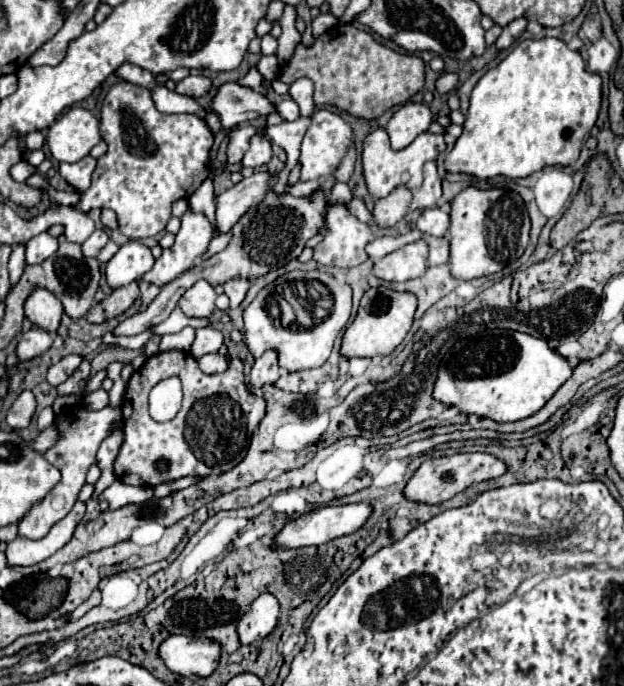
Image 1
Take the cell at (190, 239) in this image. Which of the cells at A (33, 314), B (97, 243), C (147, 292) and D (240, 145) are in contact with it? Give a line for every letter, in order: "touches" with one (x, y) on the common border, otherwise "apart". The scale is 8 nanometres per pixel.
A: apart
B: apart
C: touches (150, 282)
D: apart

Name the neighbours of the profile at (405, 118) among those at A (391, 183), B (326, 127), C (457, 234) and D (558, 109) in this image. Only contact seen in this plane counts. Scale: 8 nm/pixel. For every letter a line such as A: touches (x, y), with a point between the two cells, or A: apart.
A: touches (403, 147)
B: apart
C: apart
D: apart

